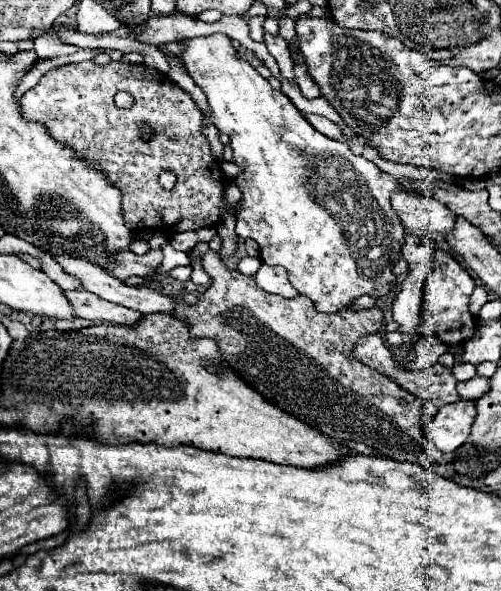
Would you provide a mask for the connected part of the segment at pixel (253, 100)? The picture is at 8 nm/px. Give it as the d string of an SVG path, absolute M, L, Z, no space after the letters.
M212 34L204 38L178 40L184 50L180 60L188 76L206 94L212 108L212 120L220 132L230 134L230 146L234 148L234 160L244 166L244 172L236 176L236 186L242 190L242 208L236 216L236 234L240 238L252 238L260 246L260 258L264 264L282 266L292 278L292 286L308 296L318 312L336 314L348 308L348 304L362 296L386 296L396 288L396 276L392 274L394 260L400 258L400 246L404 242L402 222L392 208L392 192L408 192L420 196L432 196L432 190L422 192L404 188L396 178L382 172L374 162L364 156L354 156L346 142L332 140L314 130L300 110L280 90L274 90L266 78L262 78L232 46L226 34Z

